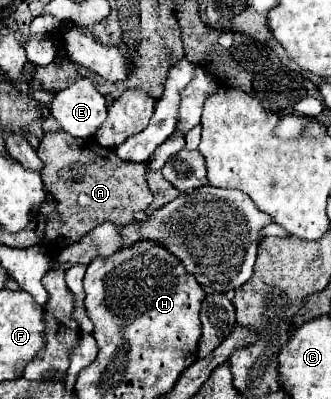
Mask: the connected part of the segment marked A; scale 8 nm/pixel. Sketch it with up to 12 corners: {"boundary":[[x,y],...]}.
{"boundary":[[64,130],[36,152],[64,216],[52,256],[154,198],[146,164]]}

